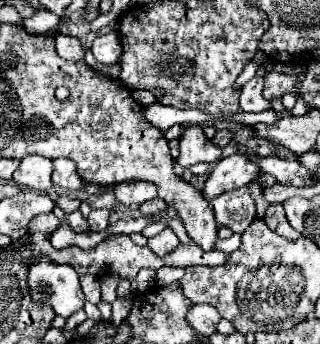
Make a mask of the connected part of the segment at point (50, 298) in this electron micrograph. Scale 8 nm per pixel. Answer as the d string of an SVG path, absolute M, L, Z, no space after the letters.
M38 257L28 267L30 295L36 303L50 303L54 313L68 319L84 307L78 273L70 265L58 265Z

